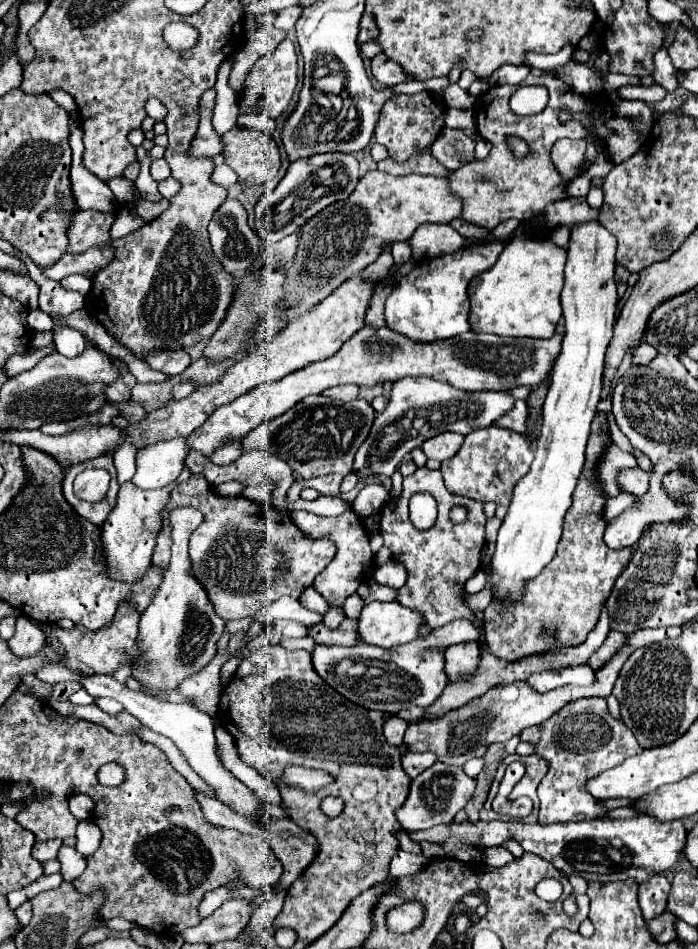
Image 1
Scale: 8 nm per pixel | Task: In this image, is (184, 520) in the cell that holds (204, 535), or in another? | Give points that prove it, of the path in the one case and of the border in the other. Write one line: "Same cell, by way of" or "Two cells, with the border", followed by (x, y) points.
Two cells, with the border (170, 559), (172, 526), (168, 515), (180, 507), (196, 508), (204, 514), (204, 522), (190, 537), (189, 551), (193, 561), (192, 571), (194, 574)

